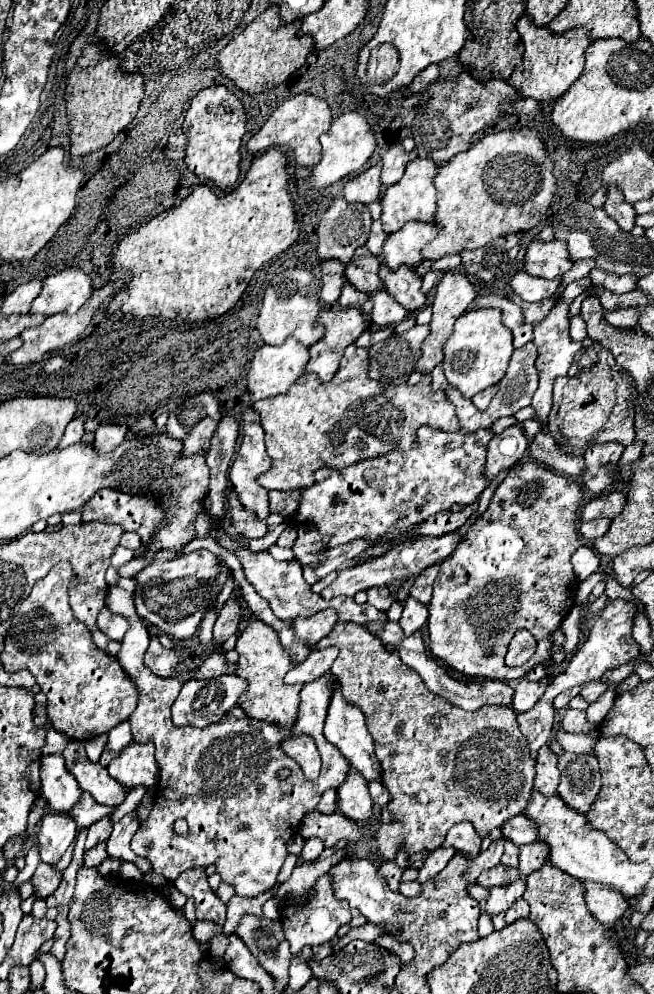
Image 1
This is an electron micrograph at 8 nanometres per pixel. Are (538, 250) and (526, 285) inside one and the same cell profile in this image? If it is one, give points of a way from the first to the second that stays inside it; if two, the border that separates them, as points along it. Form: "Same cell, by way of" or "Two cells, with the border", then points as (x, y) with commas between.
Two cells, with the border (522, 269), (531, 276), (546, 278), (547, 280), (556, 280), (561, 277)

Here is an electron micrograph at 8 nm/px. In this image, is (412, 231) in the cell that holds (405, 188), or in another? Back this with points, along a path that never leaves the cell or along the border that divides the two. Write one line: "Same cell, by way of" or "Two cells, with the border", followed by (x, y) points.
Two cells, with the border (388, 235), (400, 230), (410, 221), (434, 222)

